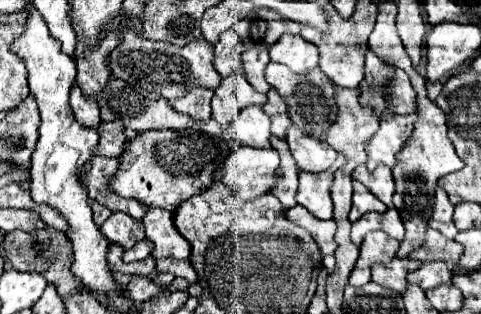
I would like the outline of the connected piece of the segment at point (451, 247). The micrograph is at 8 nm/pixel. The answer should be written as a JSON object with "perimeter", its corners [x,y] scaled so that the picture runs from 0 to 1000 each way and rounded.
{"perimeter":[[[892,726],[884,777],[875,790],[867,790],[863,803],[854,803],[854,822],[871,828],[879,841],[892,841],[892,834],[904,834],[904,828],[921,828],[921,834],[946,847],[946,841],[954,841],[958,809],[963,809],[958,777],[950,777],[946,764],[933,764],[917,739]]]}

